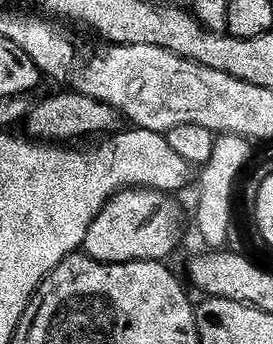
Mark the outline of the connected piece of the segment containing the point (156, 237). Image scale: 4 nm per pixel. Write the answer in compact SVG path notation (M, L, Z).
M129 189L120 191L104 206L102 213L94 217L90 233L86 233L83 254L89 255L99 263L143 263L145 261L164 261L167 255L176 251L180 243L180 207L171 194L155 189Z

